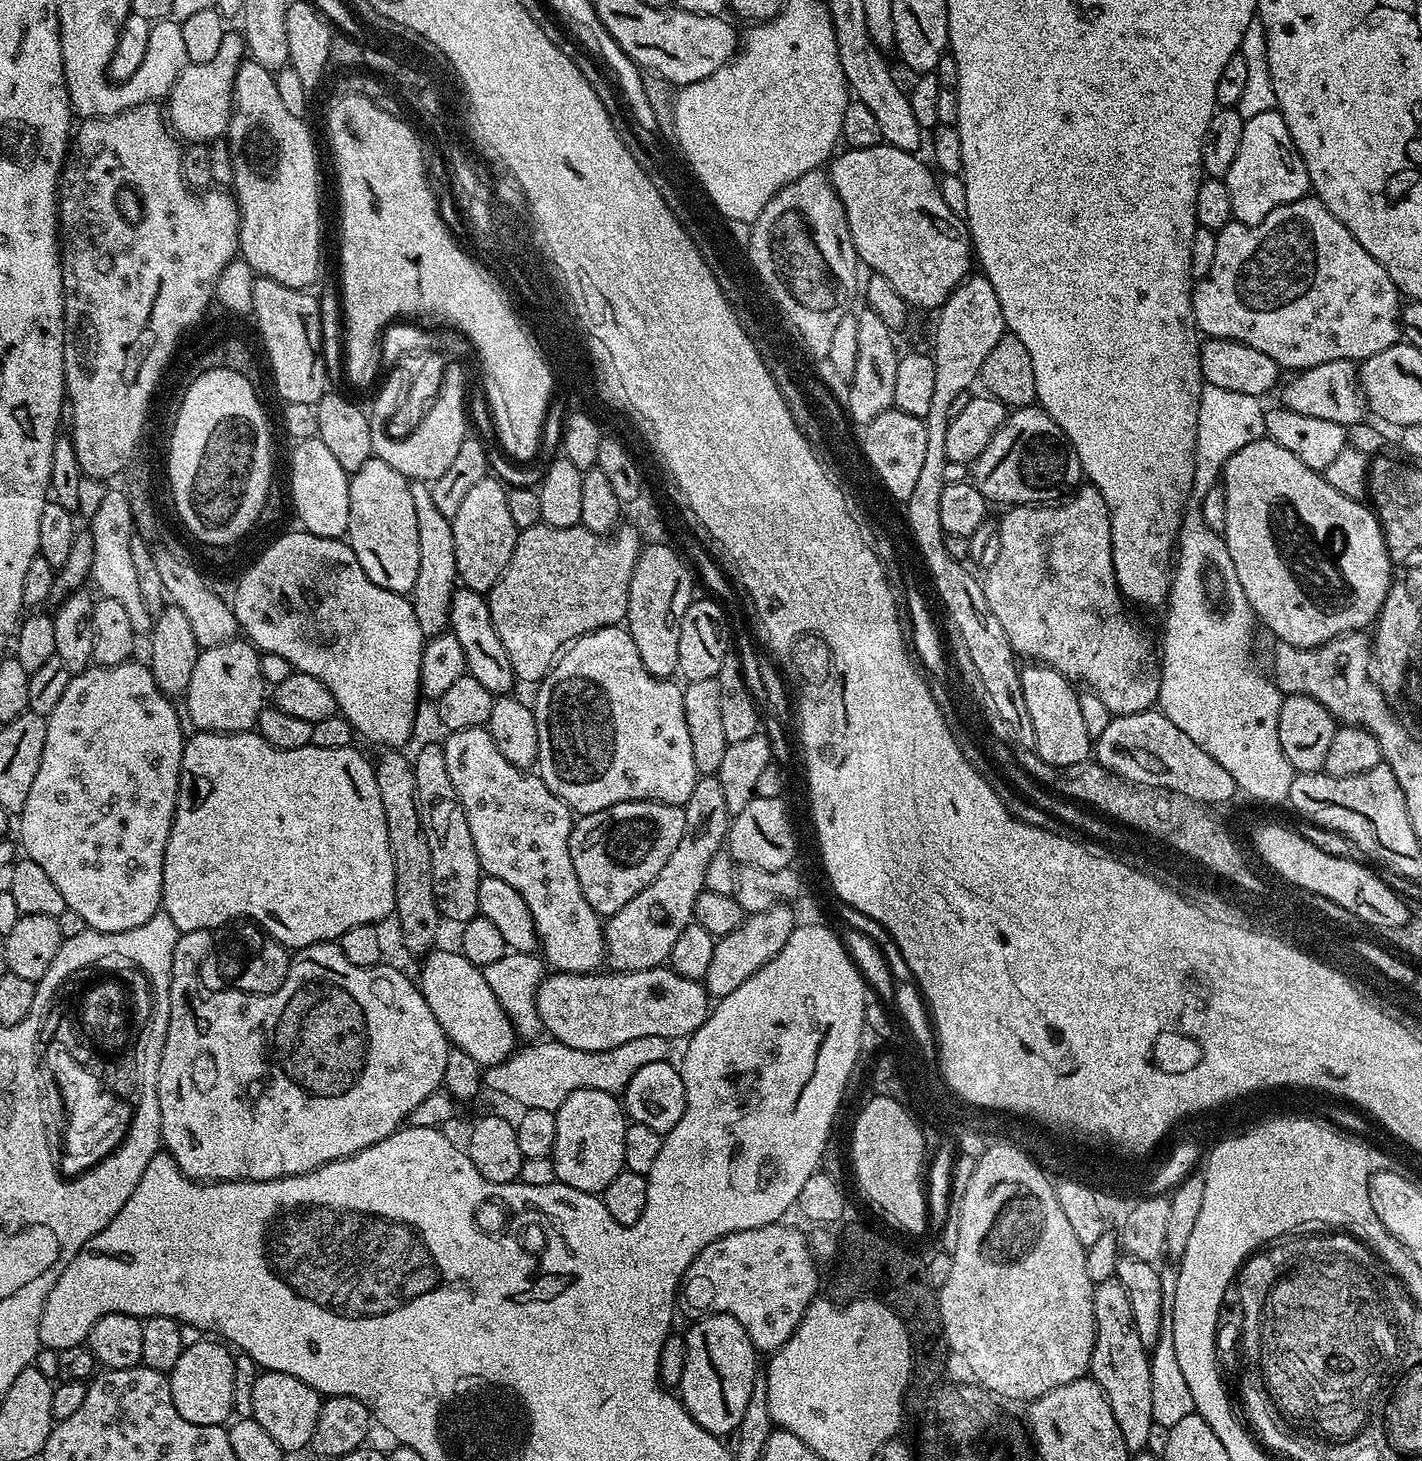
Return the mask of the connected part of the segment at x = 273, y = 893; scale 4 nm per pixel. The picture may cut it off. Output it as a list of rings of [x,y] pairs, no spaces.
[[[249,730],[246,732],[202,732],[197,731],[195,734],[189,735],[184,741],[184,753],[182,754],[182,766],[180,767],[180,792],[176,796],[176,813],[172,819],[172,829],[170,830],[170,838],[166,842],[166,850],[164,851],[164,877],[162,878],[162,910],[166,914],[170,914],[174,926],[182,932],[190,930],[219,930],[229,922],[236,922],[243,918],[245,921],[259,924],[265,932],[269,932],[279,944],[283,944],[289,950],[299,950],[306,946],[314,946],[315,944],[327,944],[329,942],[339,941],[342,934],[346,934],[346,930],[350,930],[354,926],[362,926],[363,924],[379,925],[380,920],[384,920],[387,916],[391,917],[396,911],[396,895],[394,894],[394,858],[390,854],[390,842],[388,841],[388,831],[386,830],[386,814],[382,810],[382,798],[378,794],[378,782],[376,774],[370,760],[367,760],[360,752],[355,752],[355,747],[349,746],[345,748],[324,749],[310,743],[302,746],[302,750],[278,750],[274,746],[270,746],[270,742],[262,739],[259,732]]]

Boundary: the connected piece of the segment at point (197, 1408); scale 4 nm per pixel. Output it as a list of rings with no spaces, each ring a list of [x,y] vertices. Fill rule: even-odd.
[[[200,1338],[197,1344],[189,1343],[168,1376],[170,1394],[178,1414],[182,1414],[186,1422],[202,1426],[224,1424],[233,1415],[234,1382],[233,1353],[223,1343],[212,1338]]]

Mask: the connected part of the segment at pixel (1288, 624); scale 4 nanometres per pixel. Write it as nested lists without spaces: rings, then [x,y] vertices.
[[[1261,438],[1242,446],[1224,464],[1222,485],[1225,490],[1223,505],[1224,527],[1222,535],[1228,543],[1230,558],[1234,558],[1234,570],[1238,570],[1238,582],[1242,582],[1242,590],[1246,590],[1246,598],[1250,602],[1253,613],[1264,619],[1264,624],[1277,637],[1277,641],[1293,644],[1295,648],[1317,648],[1320,644],[1329,644],[1339,636],[1346,636],[1350,632],[1360,632],[1364,627],[1371,625],[1380,613],[1389,588],[1394,584],[1392,579],[1392,560],[1388,557],[1389,541],[1384,538],[1384,531],[1377,515],[1367,503],[1360,500],[1351,500],[1342,494],[1330,482],[1324,479],[1317,469],[1306,466],[1302,458],[1298,458],[1290,450],[1273,440]]]

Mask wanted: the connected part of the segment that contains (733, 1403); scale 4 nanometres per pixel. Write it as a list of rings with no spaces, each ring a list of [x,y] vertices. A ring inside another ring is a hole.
[[[724,1312],[704,1314],[689,1326],[688,1332],[683,1333],[684,1338],[684,1365],[682,1366],[682,1378],[678,1385],[678,1395],[684,1404],[684,1409],[710,1434],[721,1438],[735,1433],[742,1422],[742,1414],[750,1406],[750,1394],[754,1390],[754,1382],[758,1379],[756,1372],[756,1359],[758,1353],[756,1347],[750,1342],[746,1330],[733,1316]]]

